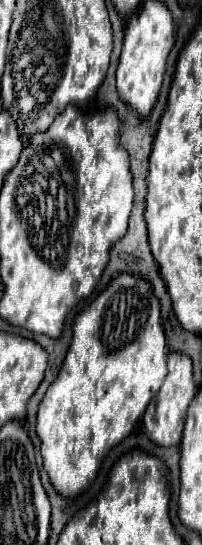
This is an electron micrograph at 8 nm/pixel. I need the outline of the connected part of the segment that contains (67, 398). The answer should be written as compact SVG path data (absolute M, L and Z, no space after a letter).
M132 274L116 276L106 286L106 290L100 292L98 298L74 318L68 354L60 374L50 384L40 402L36 424L36 432L42 440L44 468L56 492L72 498L92 484L100 468L100 460L110 452L110 448L114 448L132 432L148 402L156 390L160 390L166 374L166 356L168 352L160 322L160 302L152 292L150 282L144 278Z

